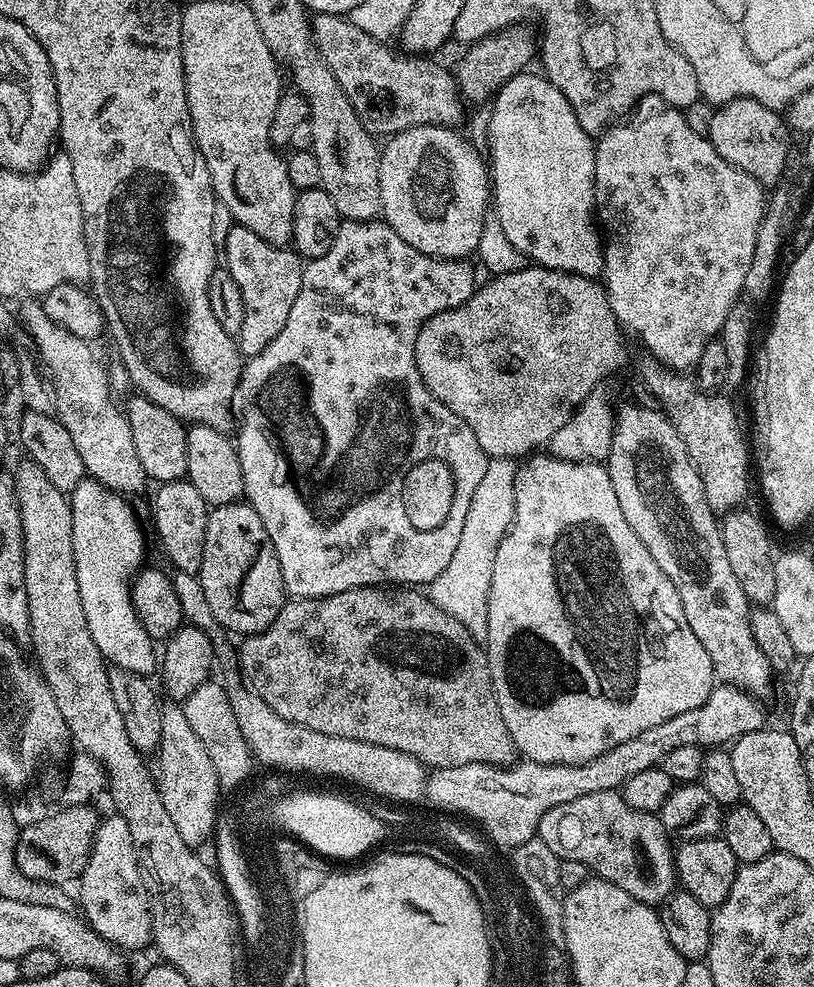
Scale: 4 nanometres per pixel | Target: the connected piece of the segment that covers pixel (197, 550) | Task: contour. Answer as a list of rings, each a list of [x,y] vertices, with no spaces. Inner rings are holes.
[[[187,478],[160,484],[157,489],[152,500],[152,524],[156,527],[156,536],[173,564],[171,567],[175,571],[196,576],[202,566],[202,546],[206,542],[210,506]]]

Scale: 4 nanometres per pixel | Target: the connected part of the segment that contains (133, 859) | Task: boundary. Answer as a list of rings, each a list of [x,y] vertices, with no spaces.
[[[109,814],[99,821],[92,840],[92,852],[78,879],[78,886],[79,911],[103,940],[125,953],[152,944],[152,907],[148,901],[148,888],[144,885],[140,860],[136,857],[134,838],[130,838],[130,826],[126,818]]]

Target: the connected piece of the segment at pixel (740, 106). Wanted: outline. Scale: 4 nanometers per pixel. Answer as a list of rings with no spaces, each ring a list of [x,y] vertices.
[[[738,98],[721,104],[708,120],[708,140],[738,170],[750,174],[759,184],[776,186],[781,183],[780,175],[788,164],[788,136],[790,129],[785,117],[777,109],[767,108],[754,98]]]

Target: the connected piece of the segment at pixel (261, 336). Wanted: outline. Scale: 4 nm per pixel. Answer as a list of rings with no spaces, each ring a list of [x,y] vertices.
[[[239,226],[230,230],[222,246],[222,260],[230,278],[234,278],[238,290],[242,290],[244,317],[242,330],[234,336],[236,347],[240,349],[241,357],[257,356],[282,334],[286,318],[290,318],[290,306],[294,306],[294,298],[298,298],[302,286],[304,264],[291,247],[266,242],[266,238],[258,238],[254,230]]]

